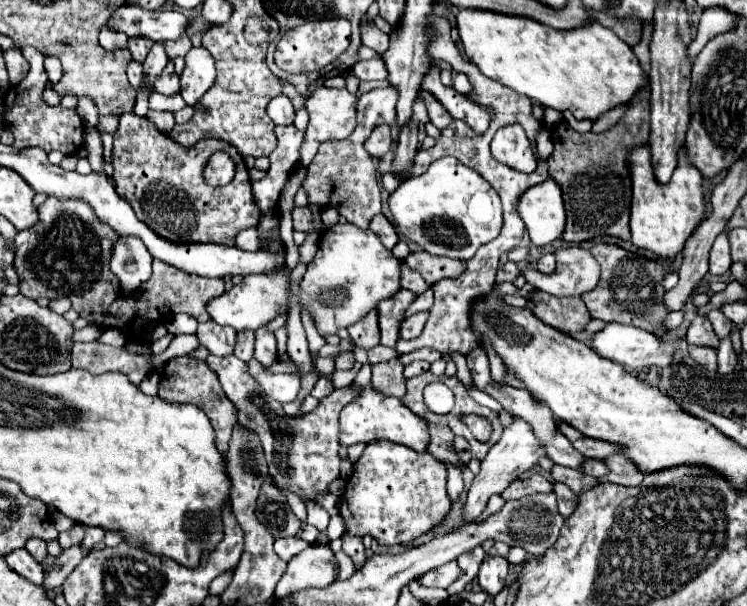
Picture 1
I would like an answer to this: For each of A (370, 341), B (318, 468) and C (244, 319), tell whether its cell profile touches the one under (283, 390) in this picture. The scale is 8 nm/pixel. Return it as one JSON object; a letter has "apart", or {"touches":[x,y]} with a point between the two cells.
{"A":"apart","B":{"touches":[260,386]},"C":"apart"}

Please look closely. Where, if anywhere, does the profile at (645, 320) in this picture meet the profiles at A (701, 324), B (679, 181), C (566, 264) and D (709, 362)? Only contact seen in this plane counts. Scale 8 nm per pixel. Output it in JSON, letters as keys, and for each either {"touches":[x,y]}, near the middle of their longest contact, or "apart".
{"A":"apart","B":{"touches":[662,260]},"C":{"touches":[599,275]},"D":"apart"}

